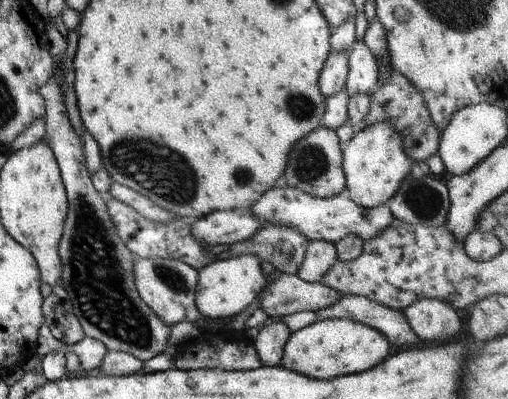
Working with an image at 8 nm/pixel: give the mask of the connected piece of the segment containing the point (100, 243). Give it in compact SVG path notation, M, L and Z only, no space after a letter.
M49 22L45 23L44 30L48 40L48 51L55 64L48 81L38 90L38 94L44 100L46 119L43 140L48 142L56 158L68 200L68 209L58 242L62 287L68 294L72 311L85 337L102 342L107 351L129 353L143 363L164 350L168 344L167 337L171 326L166 325L136 292L132 277L135 256L117 236L107 214L106 204L91 185L84 163L82 135L75 132L67 119L60 85L62 66L57 63L64 55L66 38Z

